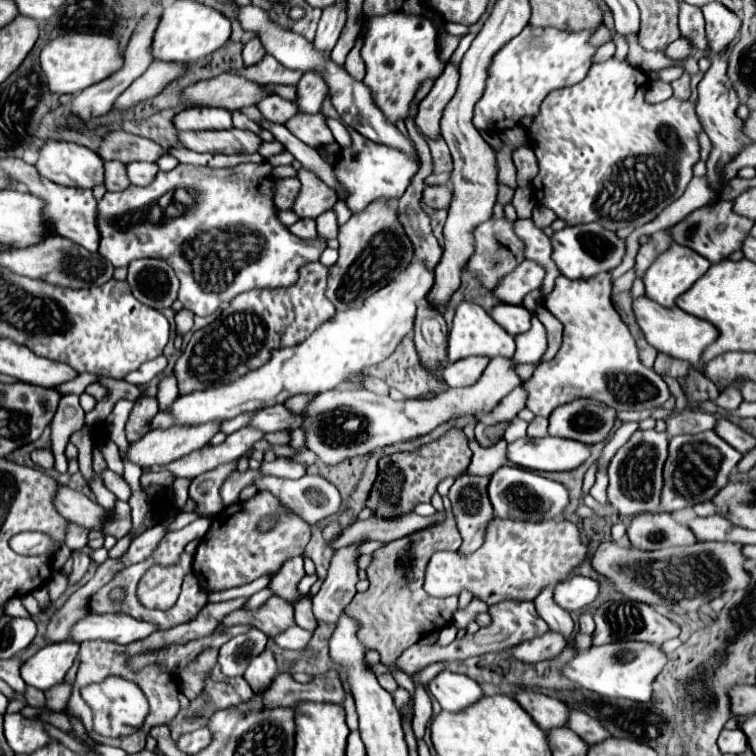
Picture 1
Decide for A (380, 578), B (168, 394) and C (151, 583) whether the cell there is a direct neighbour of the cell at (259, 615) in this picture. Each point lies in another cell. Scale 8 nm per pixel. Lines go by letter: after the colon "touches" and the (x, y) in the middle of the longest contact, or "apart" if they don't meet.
A: apart
B: apart
C: apart

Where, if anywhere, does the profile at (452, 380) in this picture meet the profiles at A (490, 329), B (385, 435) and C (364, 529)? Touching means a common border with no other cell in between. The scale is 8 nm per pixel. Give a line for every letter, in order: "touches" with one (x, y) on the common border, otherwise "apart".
A: touches (471, 355)
B: touches (473, 382)
C: apart

